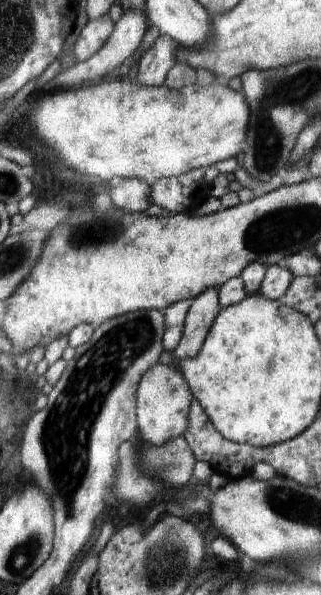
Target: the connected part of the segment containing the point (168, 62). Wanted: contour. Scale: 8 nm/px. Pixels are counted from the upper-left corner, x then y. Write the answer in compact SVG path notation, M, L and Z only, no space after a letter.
M161 35L147 49L139 61L136 80L141 86L161 87L167 79L167 74L175 66L177 48L180 44L167 35Z

